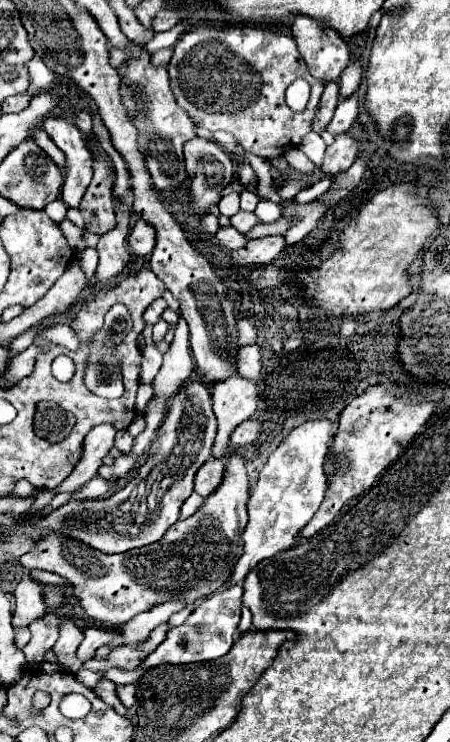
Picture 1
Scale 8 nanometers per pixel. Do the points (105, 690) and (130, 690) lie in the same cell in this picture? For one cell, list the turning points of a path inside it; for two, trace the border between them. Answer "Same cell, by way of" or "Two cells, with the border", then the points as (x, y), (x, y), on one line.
Two cells, with the border (117, 686), (116, 693), (118, 694), (120, 701), (122, 701), (122, 703), (125, 705), (125, 708), (127, 709)

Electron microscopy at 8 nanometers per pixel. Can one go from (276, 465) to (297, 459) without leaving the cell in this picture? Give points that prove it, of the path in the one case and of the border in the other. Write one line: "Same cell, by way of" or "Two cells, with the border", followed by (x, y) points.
Same cell, by way of (288, 470)

